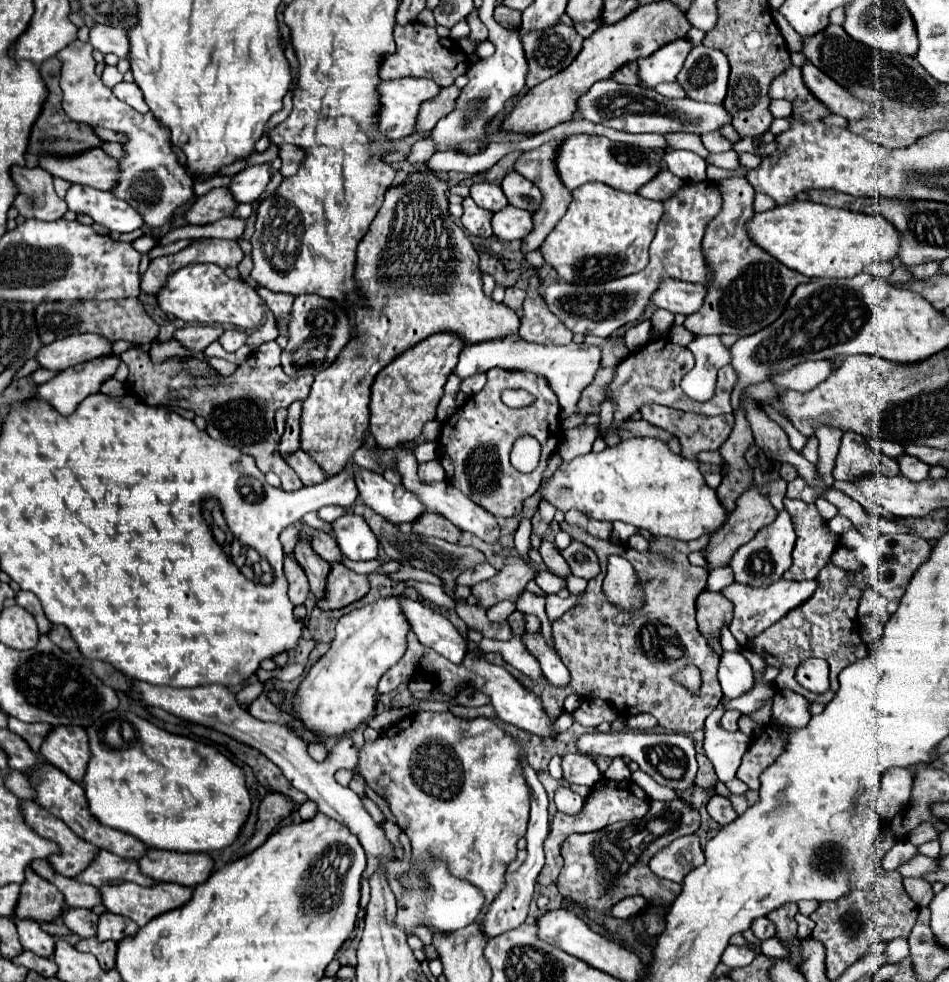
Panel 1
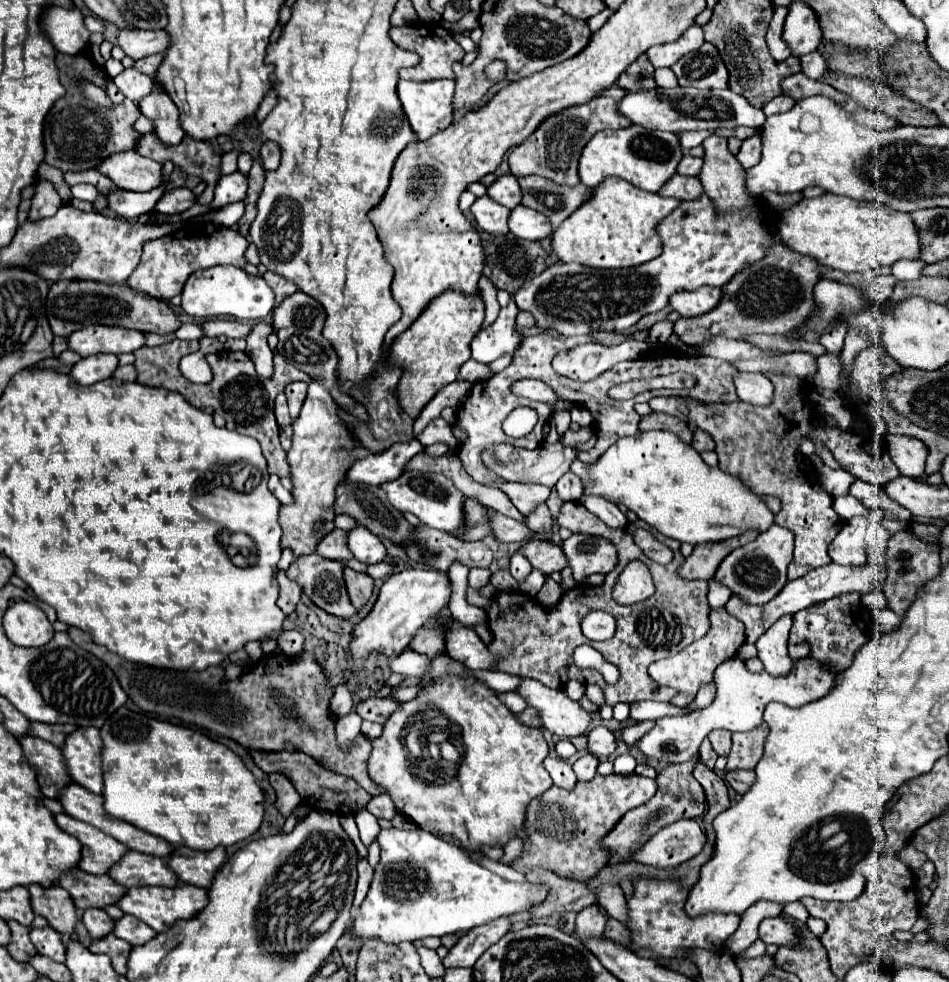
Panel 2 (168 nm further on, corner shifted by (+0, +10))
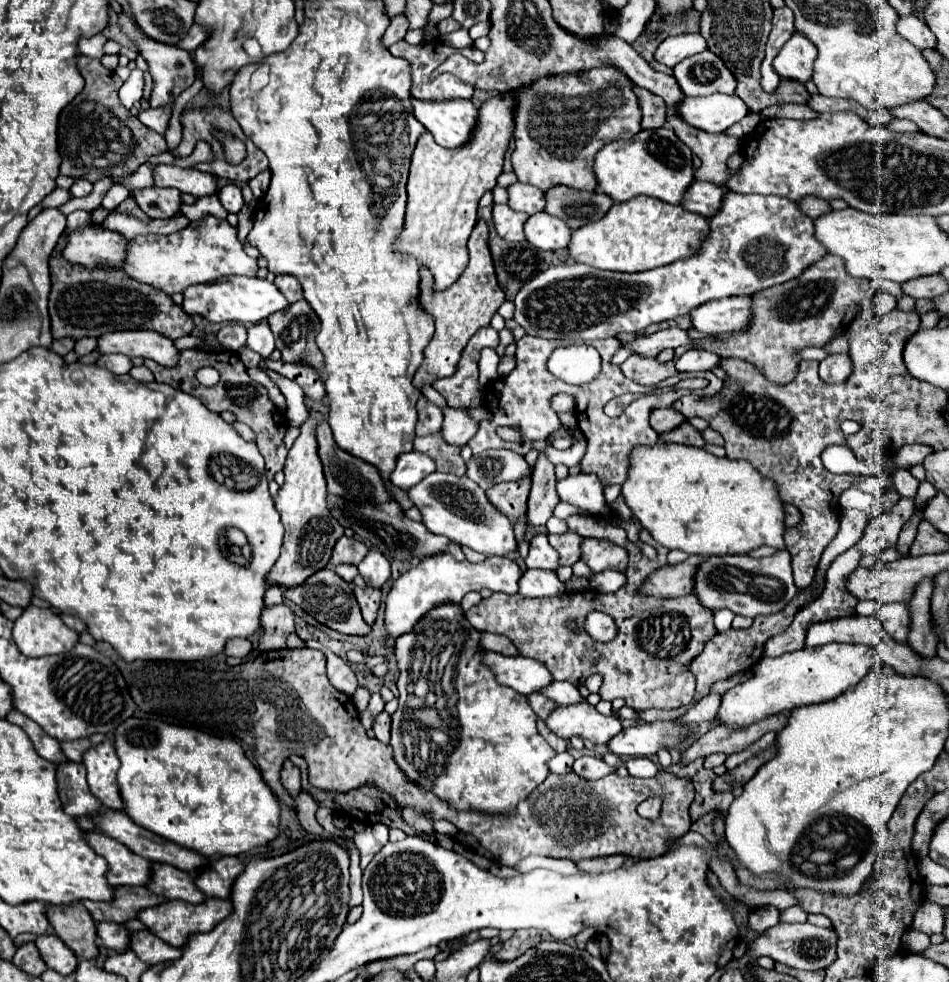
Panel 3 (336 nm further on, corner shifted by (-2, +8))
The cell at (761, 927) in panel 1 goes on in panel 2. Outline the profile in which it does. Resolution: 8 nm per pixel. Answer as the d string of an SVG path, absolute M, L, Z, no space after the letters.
M765 918L765 920L761 920L759 938L765 944L777 944L777 946L793 946L797 942L793 926L783 918Z

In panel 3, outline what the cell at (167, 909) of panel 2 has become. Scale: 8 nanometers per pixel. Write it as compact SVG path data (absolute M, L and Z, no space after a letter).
M207 898L203 904L189 904L189 902L183 902L183 900L169 900L165 904L161 904L161 906L147 908L143 912L139 912L139 920L155 936L159 936L161 940L165 940L167 944L171 944L175 948L183 948L191 934L213 930L215 924L219 924L221 920L225 920L229 914L231 914L231 902L223 900L223 898Z

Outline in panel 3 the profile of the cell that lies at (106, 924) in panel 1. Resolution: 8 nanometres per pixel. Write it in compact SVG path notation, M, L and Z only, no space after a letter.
M141 930L141 932L133 934L131 950L137 954L139 960L143 960L147 964L173 962L173 960L181 958L181 952L177 948L165 944L163 940L153 936L153 932L149 932L149 930Z

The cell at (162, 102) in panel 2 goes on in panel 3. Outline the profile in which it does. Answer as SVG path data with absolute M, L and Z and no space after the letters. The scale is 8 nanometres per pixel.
M119 16L119 24L121 24L121 30L125 34L129 34L129 38L141 48L141 56L149 64L149 72L151 72L151 76L155 80L155 86L153 86L153 92L151 92L151 100L149 100L149 104L153 108L173 102L173 96L179 96L183 90L187 90L195 82L195 64L193 64L191 54L187 50L181 50L177 46L169 46L169 44L159 44L159 42L147 38L147 36L143 36L139 32L139 28L127 20L127 16Z

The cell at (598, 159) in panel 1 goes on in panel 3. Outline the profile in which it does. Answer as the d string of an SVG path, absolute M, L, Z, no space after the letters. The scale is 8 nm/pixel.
M671 128L641 130L633 140L615 140L601 148L595 158L599 188L615 202L627 202L639 194L659 198L669 204L681 204L687 188L695 182L691 150Z

